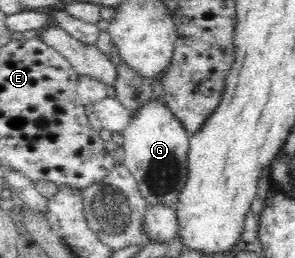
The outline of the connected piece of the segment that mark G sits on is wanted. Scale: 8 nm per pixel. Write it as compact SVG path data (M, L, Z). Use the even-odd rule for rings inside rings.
M152 99L136 110L130 124L122 132L124 157L122 163L138 181L139 191L149 206L163 204L175 207L187 179L190 136L183 124L168 108L164 99Z

